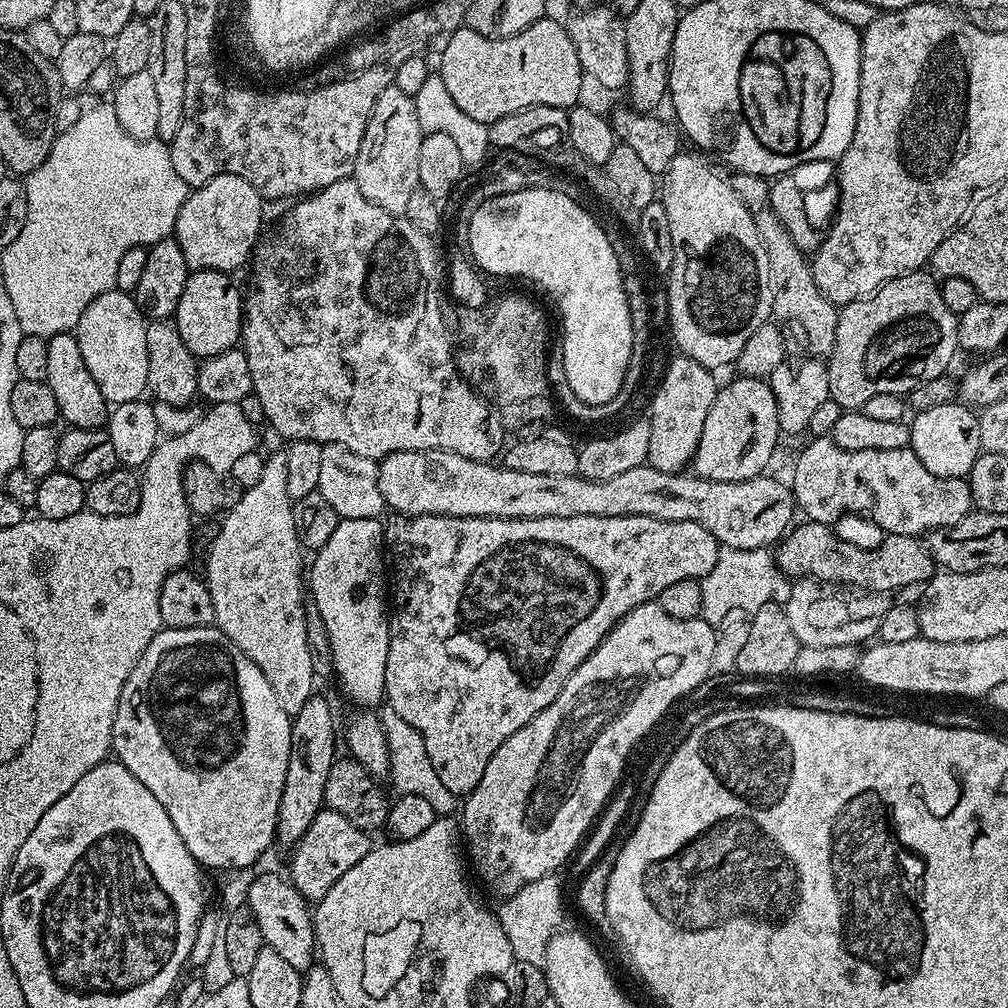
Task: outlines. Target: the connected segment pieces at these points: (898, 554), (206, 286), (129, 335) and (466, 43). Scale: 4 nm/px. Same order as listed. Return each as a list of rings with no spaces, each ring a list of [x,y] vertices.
[[[797,523],[778,546],[780,552],[776,556],[777,562],[781,571],[789,577],[811,578],[822,580],[825,584],[893,594],[911,584],[923,585],[931,581],[934,575],[932,556],[915,536],[885,535],[877,548],[859,548],[848,540],[839,540],[829,525],[803,523]]]
[[[206,270],[189,275],[182,298],[178,298],[174,323],[182,342],[197,358],[221,355],[232,350],[242,338],[242,325],[246,320],[246,304],[235,292],[233,277],[226,272]]]
[[[146,316],[141,320],[83,320],[83,318],[80,318],[76,323],[74,337],[76,336],[76,344],[82,360],[81,365],[84,370],[92,370],[90,374],[94,374],[98,378],[96,385],[111,405],[115,406],[122,402],[134,401],[147,391],[149,378],[146,349],[147,329],[148,320]]]
[[[551,18],[534,22],[522,34],[517,36],[500,36],[493,38],[474,34],[474,30],[460,27],[447,37],[448,45],[442,48],[442,68],[439,76],[446,82],[446,90],[450,90],[450,98],[470,114],[478,122],[490,125],[506,114],[514,114],[523,108],[535,104],[554,106],[565,110],[573,107],[580,96],[580,87],[586,84],[586,77],[580,70],[578,54],[574,50],[574,42],[568,37],[568,29]]]

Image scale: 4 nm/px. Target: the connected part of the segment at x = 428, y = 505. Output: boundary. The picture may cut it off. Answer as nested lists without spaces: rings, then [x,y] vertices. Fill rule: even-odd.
[[[396,451],[394,454],[385,456],[379,461],[377,468],[378,488],[382,493],[385,505],[395,513],[401,515],[428,516],[428,515],[447,515],[447,516],[464,516],[464,517],[502,517],[505,520],[537,520],[538,518],[578,518],[579,516],[597,516],[598,518],[614,518],[615,516],[649,516],[650,518],[658,518],[659,520],[669,520],[670,522],[698,522],[698,526],[702,526],[706,530],[710,530],[710,534],[714,534],[714,538],[719,544],[725,548],[740,550],[754,550],[755,548],[768,548],[775,545],[789,531],[790,525],[793,523],[792,512],[794,513],[794,497],[791,487],[787,483],[784,484],[780,480],[775,480],[769,474],[761,474],[750,478],[749,480],[739,480],[738,482],[718,482],[717,480],[704,480],[701,476],[695,474],[681,474],[679,472],[663,472],[652,467],[651,464],[645,462],[634,466],[634,470],[626,470],[622,474],[618,474],[618,478],[606,478],[604,480],[586,480],[583,476],[577,474],[574,476],[555,476],[554,474],[526,474],[522,470],[510,470],[503,465],[489,461],[474,460],[463,458],[460,454],[454,454],[452,451]]]

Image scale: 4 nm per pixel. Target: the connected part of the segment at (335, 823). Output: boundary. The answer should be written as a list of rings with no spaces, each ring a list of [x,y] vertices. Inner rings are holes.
[[[321,808],[314,822],[310,822],[310,830],[306,830],[306,834],[302,834],[302,838],[291,849],[292,865],[287,872],[290,883],[304,895],[305,900],[319,902],[326,890],[330,890],[330,886],[334,886],[334,882],[346,874],[346,870],[362,862],[362,858],[366,858],[366,854],[372,851],[373,841],[368,840],[371,840],[369,833],[358,830],[350,818],[342,818],[342,814],[333,808]]]

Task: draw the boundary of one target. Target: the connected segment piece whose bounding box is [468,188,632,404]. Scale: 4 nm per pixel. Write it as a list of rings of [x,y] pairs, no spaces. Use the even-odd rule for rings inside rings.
[[[548,188],[518,189],[490,198],[470,218],[468,251],[476,268],[488,276],[521,276],[533,280],[556,299],[564,319],[562,343],[567,381],[582,402],[605,404],[618,394],[632,357],[632,315],[609,233],[604,233],[603,226],[580,204],[579,199]]]

